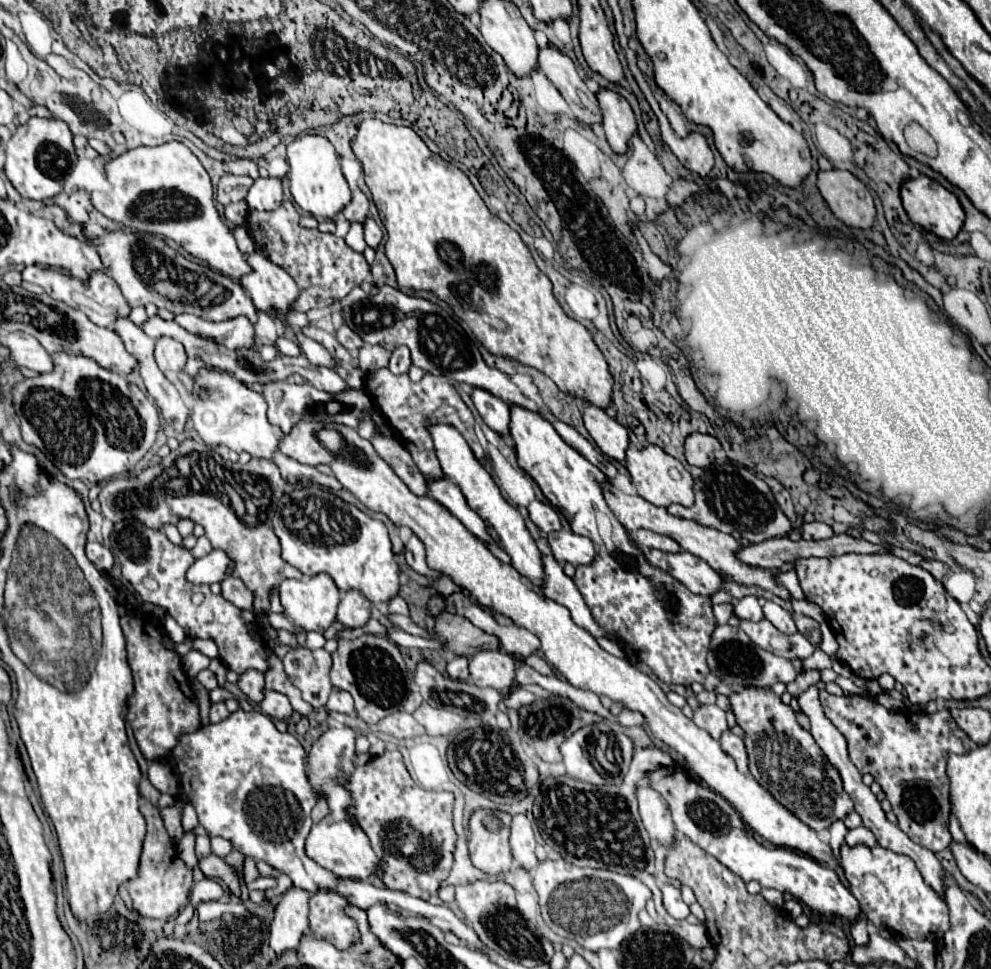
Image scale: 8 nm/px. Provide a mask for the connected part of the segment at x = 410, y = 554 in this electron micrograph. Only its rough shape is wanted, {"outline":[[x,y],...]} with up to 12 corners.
{"outline":[[416,536],[408,540],[404,556],[408,566],[428,578],[438,572],[426,564],[424,544]]}

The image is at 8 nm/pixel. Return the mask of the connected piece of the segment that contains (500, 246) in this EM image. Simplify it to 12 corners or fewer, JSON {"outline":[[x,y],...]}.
{"outline":[[410,126],[352,150],[398,286],[606,408],[614,380],[520,234]]}

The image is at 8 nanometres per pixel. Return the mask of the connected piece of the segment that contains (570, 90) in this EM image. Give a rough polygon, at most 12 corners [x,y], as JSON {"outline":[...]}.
{"outline":[[554,46],[540,48],[538,68],[560,90],[574,118],[602,122],[596,94],[574,62]]}

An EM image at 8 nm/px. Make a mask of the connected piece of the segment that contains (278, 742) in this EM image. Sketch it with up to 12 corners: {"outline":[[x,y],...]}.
{"outline":[[240,708],[180,736],[180,796],[210,838],[486,944],[450,908],[334,876],[306,856],[306,752]]}

